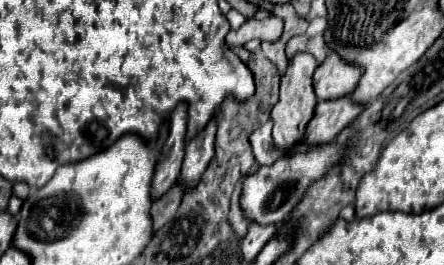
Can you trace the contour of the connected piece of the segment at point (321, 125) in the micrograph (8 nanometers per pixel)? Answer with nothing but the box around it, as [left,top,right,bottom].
[303,96,363,144]

